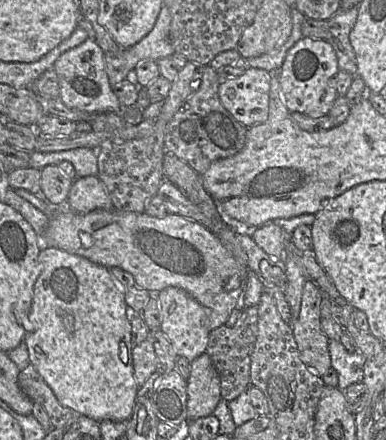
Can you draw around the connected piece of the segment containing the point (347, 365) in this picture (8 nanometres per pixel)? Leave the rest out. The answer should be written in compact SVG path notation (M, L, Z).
M329 340L331 367L338 374L337 388L345 390L349 385L362 382L366 357L360 352L349 353L340 340Z

